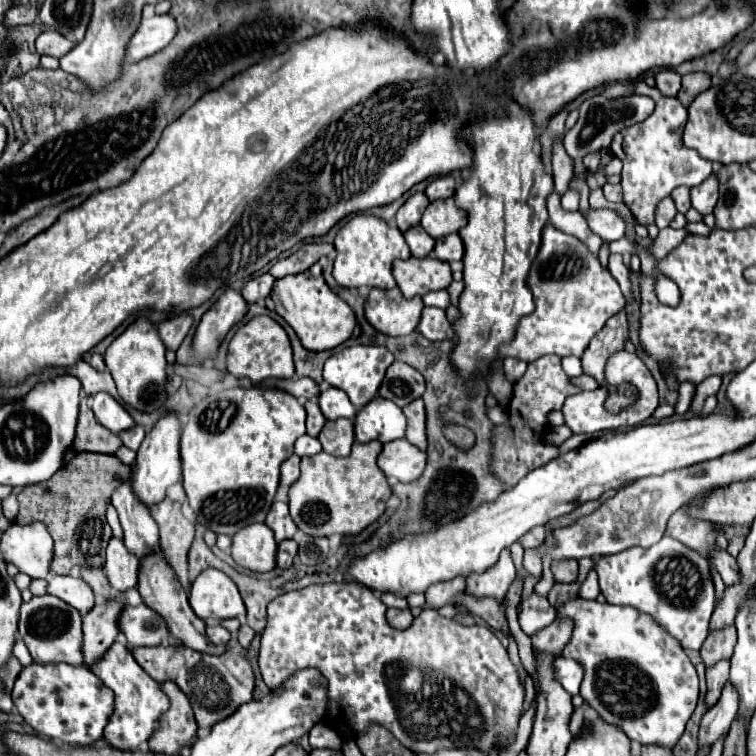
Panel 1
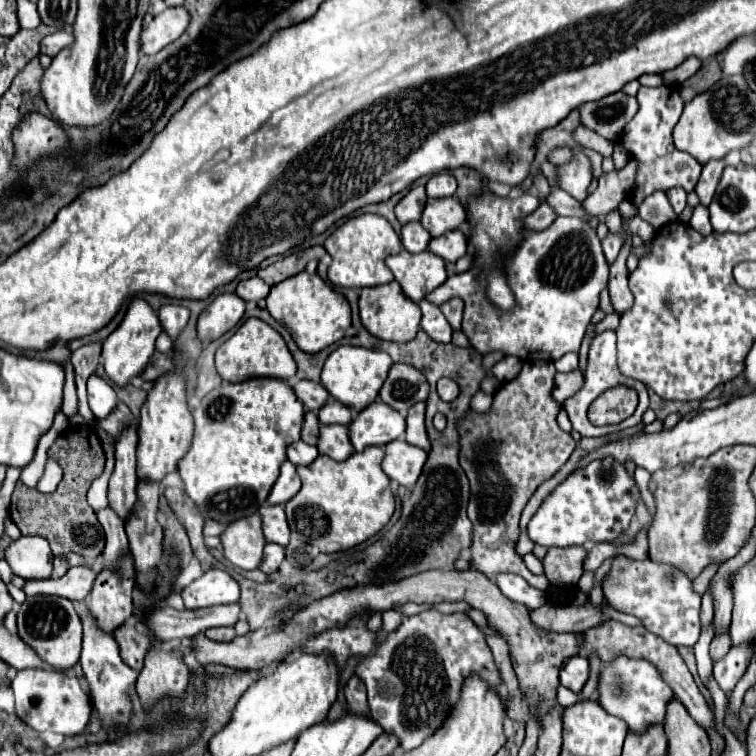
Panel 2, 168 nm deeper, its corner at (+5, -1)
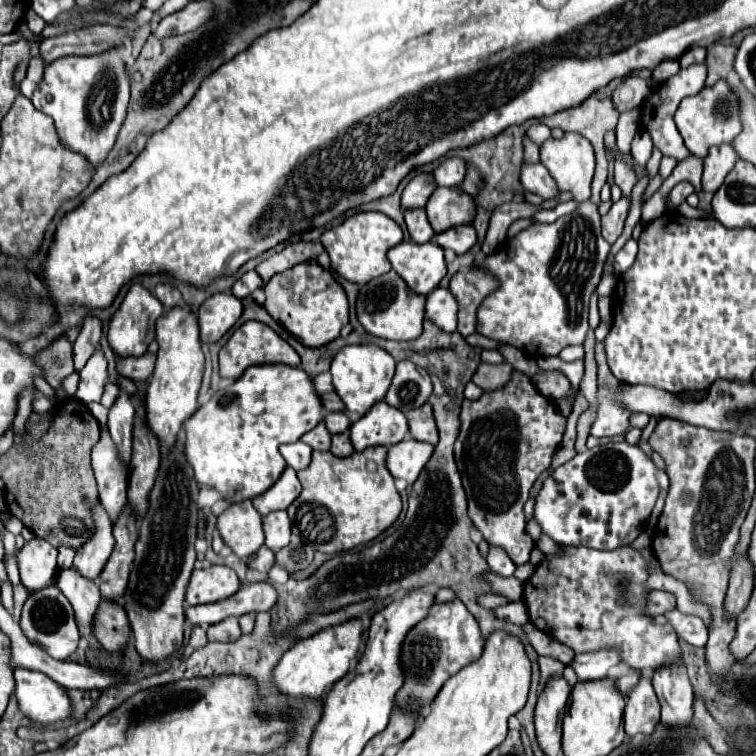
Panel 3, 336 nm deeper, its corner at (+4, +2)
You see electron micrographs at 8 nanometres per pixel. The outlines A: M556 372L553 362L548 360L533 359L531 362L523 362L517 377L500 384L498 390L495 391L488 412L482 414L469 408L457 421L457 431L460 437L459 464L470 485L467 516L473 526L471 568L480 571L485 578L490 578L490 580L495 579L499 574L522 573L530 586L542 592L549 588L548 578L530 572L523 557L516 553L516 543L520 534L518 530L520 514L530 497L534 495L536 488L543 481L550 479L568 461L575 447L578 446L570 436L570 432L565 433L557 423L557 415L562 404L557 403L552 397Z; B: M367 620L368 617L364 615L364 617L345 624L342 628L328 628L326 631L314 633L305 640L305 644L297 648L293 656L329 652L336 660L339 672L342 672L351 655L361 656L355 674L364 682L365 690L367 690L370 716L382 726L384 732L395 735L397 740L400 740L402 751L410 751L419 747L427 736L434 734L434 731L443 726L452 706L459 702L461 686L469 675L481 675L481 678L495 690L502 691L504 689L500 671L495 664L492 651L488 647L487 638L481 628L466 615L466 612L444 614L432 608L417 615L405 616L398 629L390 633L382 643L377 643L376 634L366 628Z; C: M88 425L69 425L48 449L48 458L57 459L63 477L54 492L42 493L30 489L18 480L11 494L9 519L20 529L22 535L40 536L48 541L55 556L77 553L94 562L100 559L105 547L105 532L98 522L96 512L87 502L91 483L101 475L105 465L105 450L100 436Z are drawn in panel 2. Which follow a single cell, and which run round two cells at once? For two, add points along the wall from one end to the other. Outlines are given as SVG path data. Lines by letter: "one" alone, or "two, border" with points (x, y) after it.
A: one
B: one
C: one

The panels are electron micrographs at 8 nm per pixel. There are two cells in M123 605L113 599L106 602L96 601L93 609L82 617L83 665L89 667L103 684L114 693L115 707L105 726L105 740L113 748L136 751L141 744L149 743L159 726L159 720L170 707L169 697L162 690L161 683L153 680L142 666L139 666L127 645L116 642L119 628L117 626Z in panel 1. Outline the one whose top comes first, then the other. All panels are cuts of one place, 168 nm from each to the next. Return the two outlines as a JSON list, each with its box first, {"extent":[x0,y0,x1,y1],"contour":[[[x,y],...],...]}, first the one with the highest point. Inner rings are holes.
[{"extent":[81,599,123,669],"contour":[[[113,599],[96,601],[93,609],[82,617],[81,653],[84,666],[91,669],[116,642],[115,638],[120,633],[117,622],[123,607]]]},{"extent":[90,642,170,751],"contour":[[[115,642],[110,646],[105,656],[101,657],[90,670],[101,678],[115,697],[113,714],[110,715],[109,723],[104,729],[105,740],[113,748],[126,751],[136,751],[141,744],[149,743],[149,739],[159,726],[159,720],[170,707],[169,697],[162,690],[161,683],[153,680],[143,667],[139,666],[132,651],[121,642]]]}]

